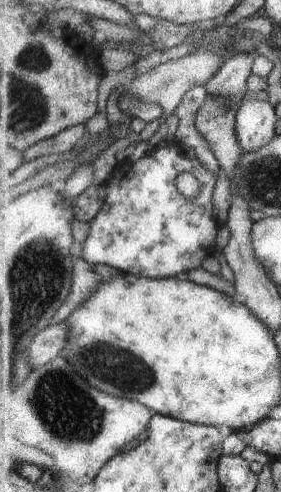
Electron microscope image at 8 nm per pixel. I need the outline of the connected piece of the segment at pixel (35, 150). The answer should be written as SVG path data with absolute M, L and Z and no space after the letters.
M74 125L50 137L50 139L38 143L33 146L28 152L27 156L27 166L25 166L25 171L30 163L35 159L40 159L40 157L46 157L50 154L66 153L66 151L71 150L86 134L86 125Z

